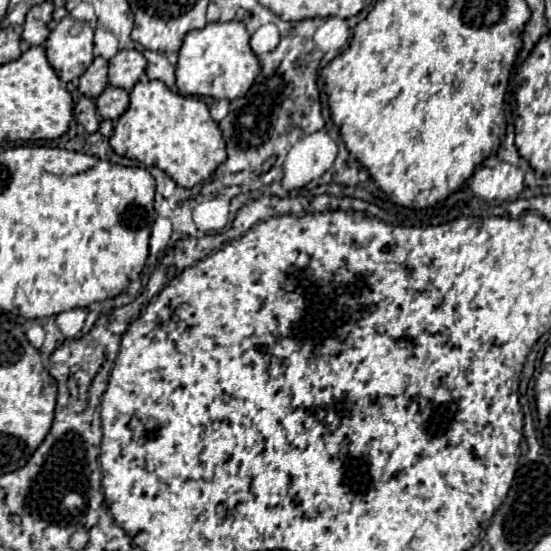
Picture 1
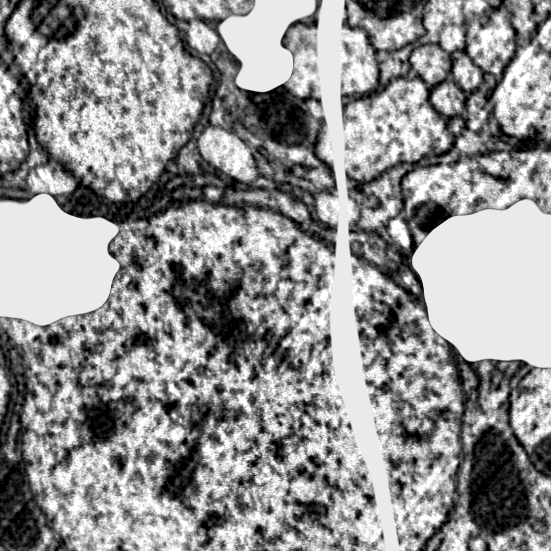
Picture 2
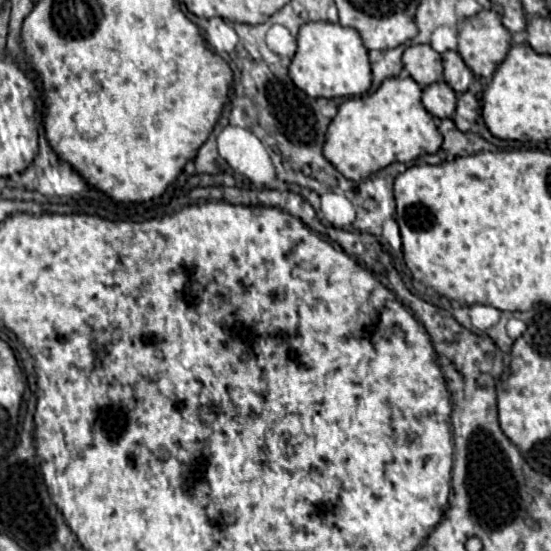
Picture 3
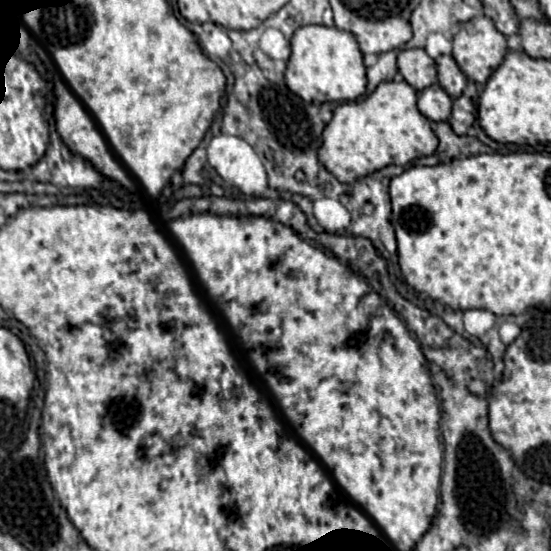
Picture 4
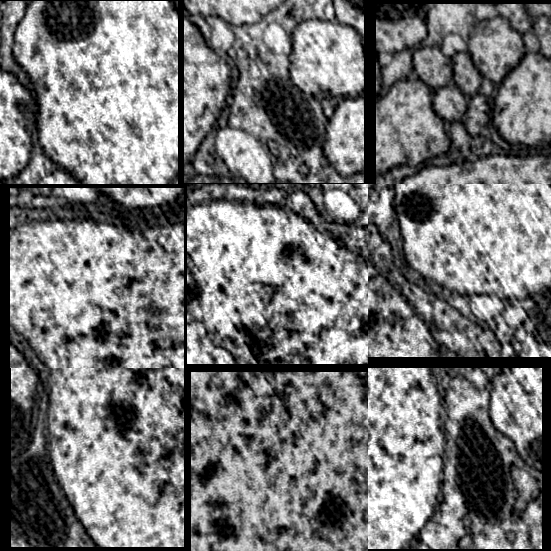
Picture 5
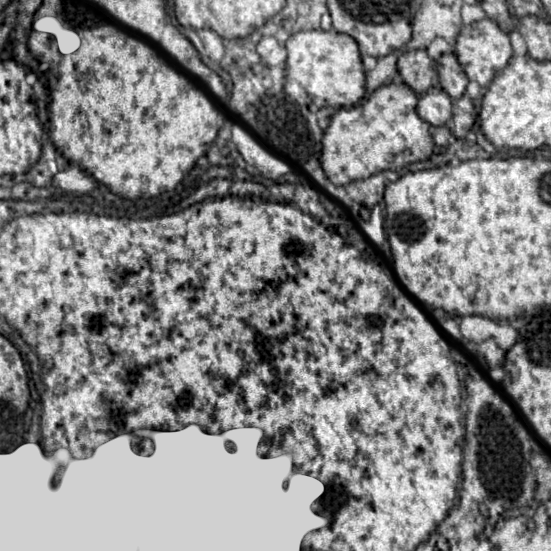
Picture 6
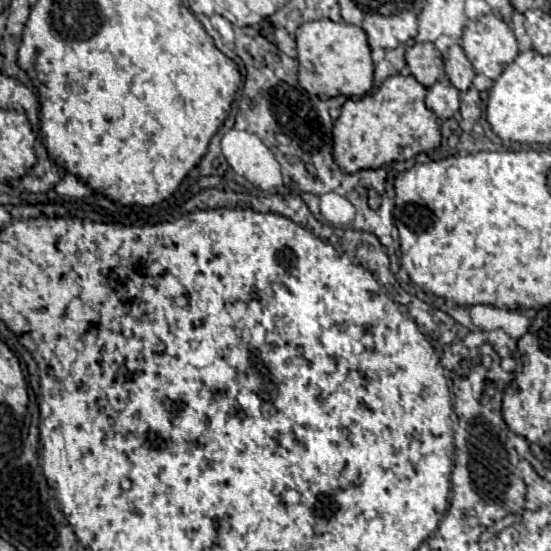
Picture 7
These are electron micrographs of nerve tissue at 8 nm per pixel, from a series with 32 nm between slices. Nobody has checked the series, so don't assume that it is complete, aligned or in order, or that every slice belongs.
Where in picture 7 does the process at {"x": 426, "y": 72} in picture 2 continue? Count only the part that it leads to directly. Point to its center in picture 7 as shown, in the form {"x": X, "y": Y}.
{"x": 426, "y": 63}

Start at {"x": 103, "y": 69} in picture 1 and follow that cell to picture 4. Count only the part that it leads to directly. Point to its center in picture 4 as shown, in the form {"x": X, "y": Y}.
{"x": 449, "y": 75}

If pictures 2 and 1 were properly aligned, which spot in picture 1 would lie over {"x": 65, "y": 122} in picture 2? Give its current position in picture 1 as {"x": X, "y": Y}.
{"x": 475, "y": 117}

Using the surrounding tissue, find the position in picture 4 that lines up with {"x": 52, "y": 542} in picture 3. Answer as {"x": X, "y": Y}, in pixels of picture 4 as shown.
{"x": 55, "y": 540}

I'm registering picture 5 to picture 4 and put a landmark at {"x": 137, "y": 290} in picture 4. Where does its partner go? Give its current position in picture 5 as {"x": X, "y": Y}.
{"x": 129, "y": 306}

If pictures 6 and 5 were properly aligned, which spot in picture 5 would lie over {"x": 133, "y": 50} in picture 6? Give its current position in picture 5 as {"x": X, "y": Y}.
{"x": 114, "y": 63}

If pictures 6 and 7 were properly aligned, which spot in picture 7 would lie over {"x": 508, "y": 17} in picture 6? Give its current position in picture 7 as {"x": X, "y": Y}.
{"x": 512, "y": 12}

